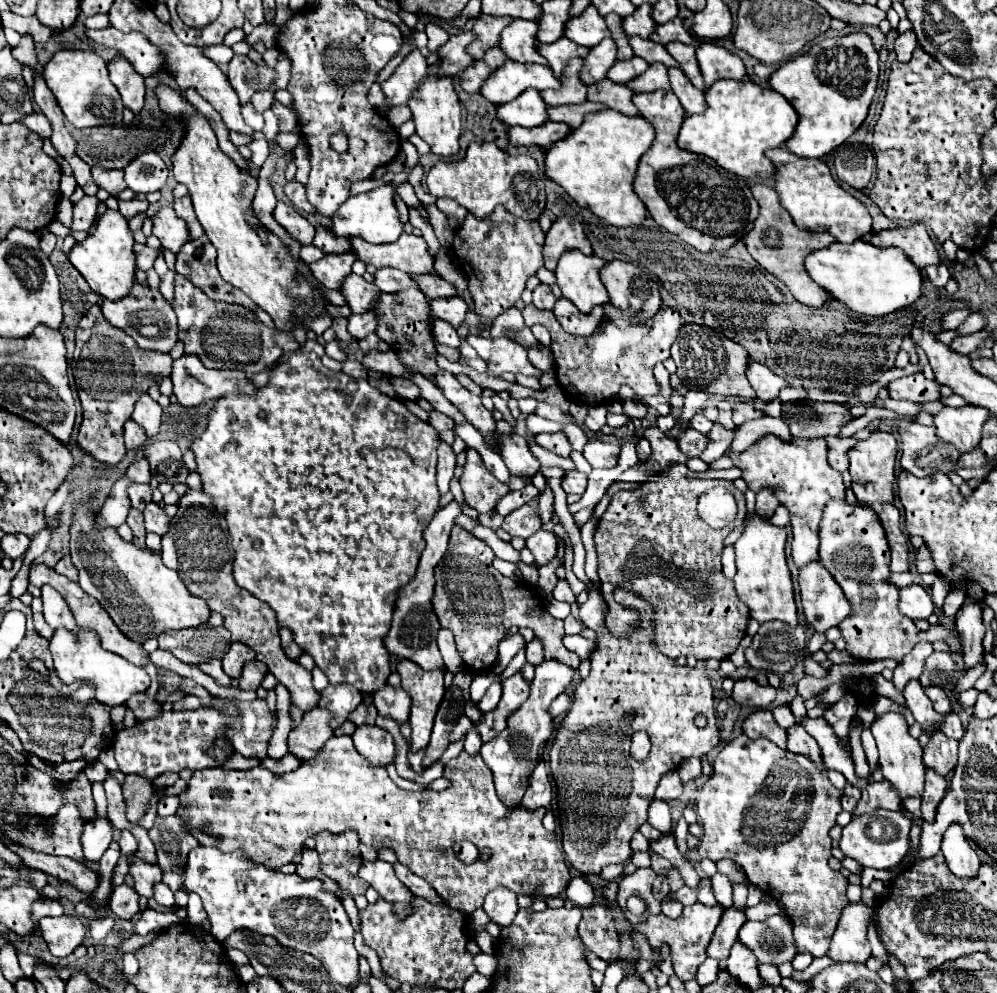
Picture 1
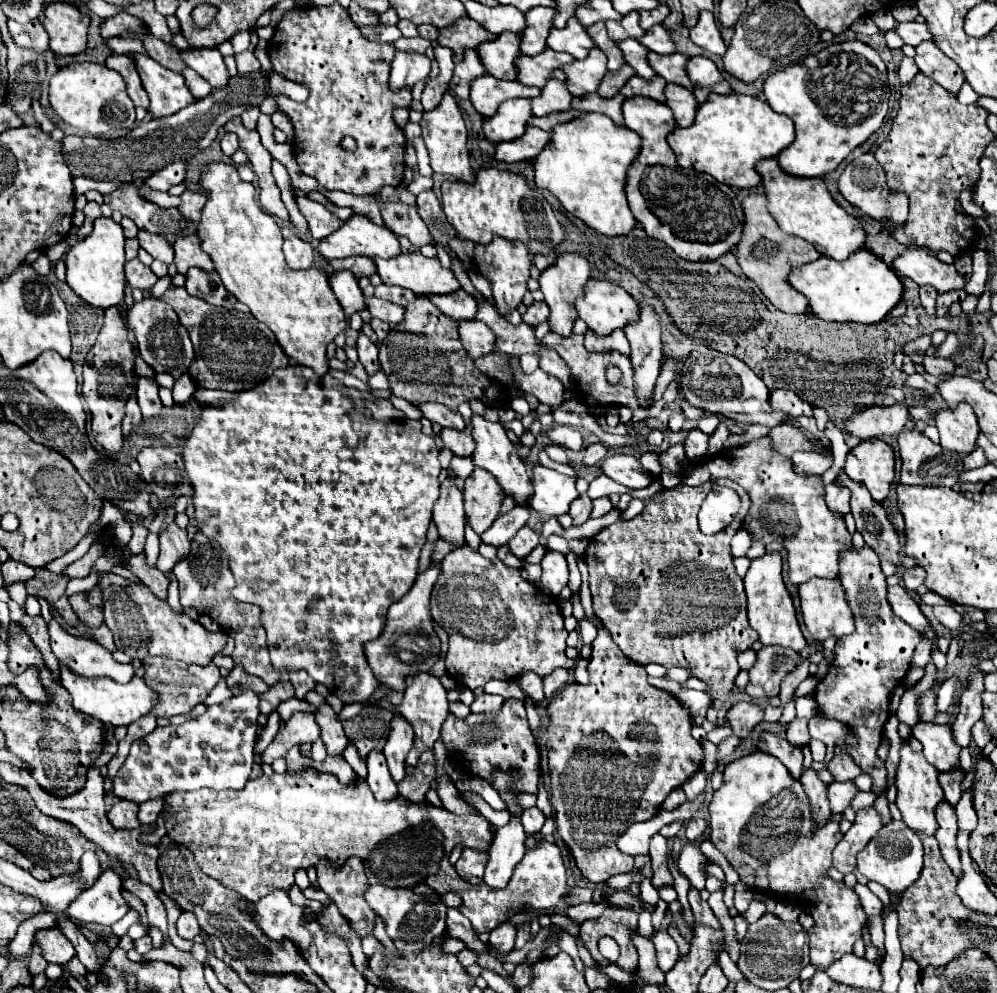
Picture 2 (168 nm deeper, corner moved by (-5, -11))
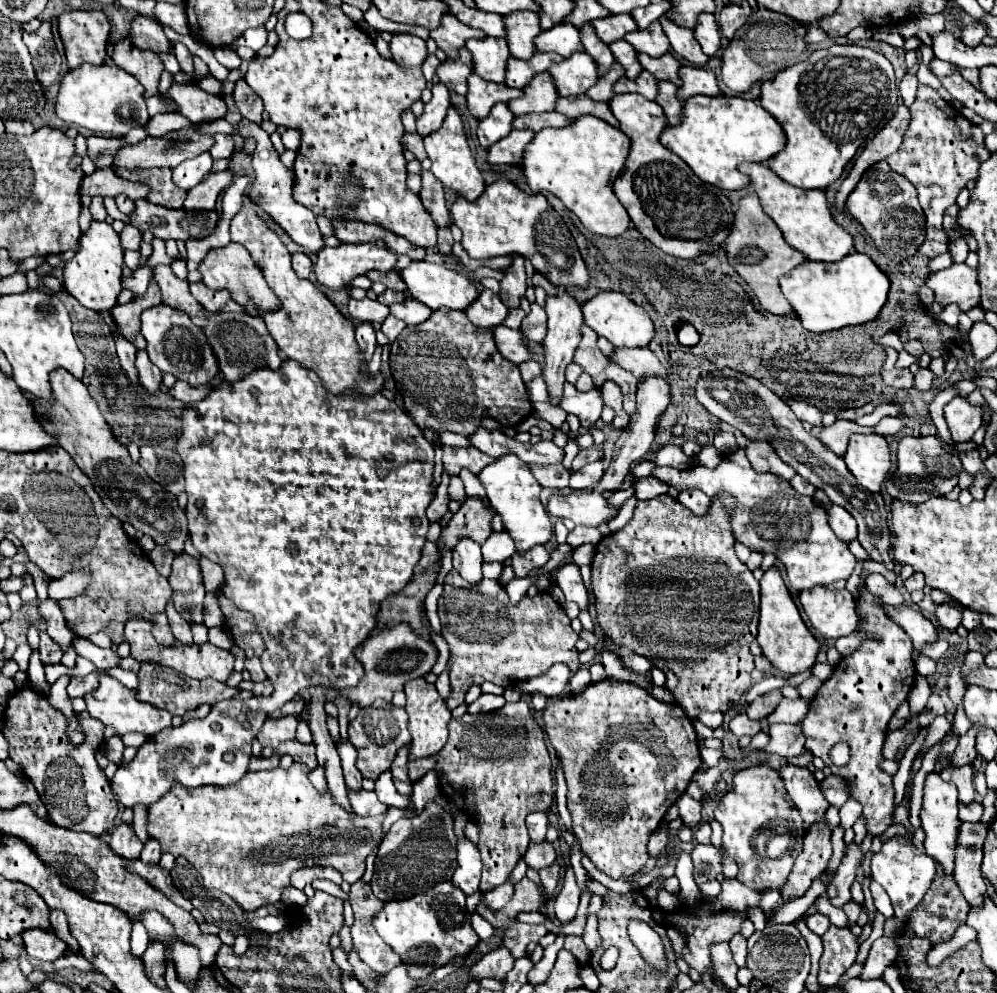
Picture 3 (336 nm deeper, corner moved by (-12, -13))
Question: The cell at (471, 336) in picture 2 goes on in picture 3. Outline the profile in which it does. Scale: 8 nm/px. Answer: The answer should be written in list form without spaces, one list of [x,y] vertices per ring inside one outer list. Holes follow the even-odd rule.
[[[500,325],[500,327],[494,329],[494,337],[496,337],[496,347],[500,349],[500,353],[502,353],[508,361],[512,361],[514,365],[520,365],[520,363],[524,363],[524,361],[536,359],[536,355],[528,349],[528,345],[526,345],[522,333]]]

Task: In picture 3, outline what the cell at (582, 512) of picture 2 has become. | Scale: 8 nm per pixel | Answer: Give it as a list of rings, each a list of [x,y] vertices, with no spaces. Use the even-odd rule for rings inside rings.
[[[576,527],[576,529],[568,535],[566,543],[568,543],[572,549],[576,549],[576,547],[586,545],[586,543],[598,543],[598,539],[600,539],[598,529],[584,529],[584,527]]]

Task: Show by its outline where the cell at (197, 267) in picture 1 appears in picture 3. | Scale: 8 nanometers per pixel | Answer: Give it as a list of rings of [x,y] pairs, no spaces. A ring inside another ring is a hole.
[[[190,283],[190,291],[196,297],[196,301],[208,311],[218,311],[224,307],[226,301],[230,301],[228,291],[212,291],[204,283]]]

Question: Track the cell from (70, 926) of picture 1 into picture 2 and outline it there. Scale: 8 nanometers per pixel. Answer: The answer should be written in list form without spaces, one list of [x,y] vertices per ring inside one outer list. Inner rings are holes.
[[[51,927],[51,929],[41,929],[37,931],[37,941],[43,949],[43,957],[51,963],[65,965],[75,957],[75,947],[65,939],[61,929]]]

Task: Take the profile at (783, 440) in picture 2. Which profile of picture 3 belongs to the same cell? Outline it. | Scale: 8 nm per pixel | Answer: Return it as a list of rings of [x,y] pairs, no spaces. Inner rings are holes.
[[[754,441],[748,443],[744,447],[748,461],[752,463],[752,467],[760,473],[774,473],[786,481],[790,481],[794,477],[794,471],[790,465],[784,465],[780,461],[780,457],[776,457],[776,451],[766,443],[766,441]]]

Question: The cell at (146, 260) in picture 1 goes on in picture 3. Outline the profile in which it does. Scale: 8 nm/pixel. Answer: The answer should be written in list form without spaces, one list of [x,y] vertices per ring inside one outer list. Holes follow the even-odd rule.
[[[140,267],[130,277],[122,279],[122,287],[128,289],[128,291],[132,291],[132,293],[144,293],[148,289],[150,279],[152,279],[152,269]]]

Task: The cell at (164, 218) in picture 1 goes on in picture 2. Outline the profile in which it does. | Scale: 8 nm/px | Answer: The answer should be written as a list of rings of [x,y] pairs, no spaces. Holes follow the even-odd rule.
[[[197,233],[191,235],[179,235],[173,243],[175,251],[175,265],[181,275],[187,275],[189,267],[201,267],[205,271],[213,271],[211,257],[201,249],[201,239]]]

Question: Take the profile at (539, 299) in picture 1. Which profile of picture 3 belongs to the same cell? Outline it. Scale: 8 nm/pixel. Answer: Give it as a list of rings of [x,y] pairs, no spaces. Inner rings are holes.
[[[532,303],[530,309],[532,311],[524,317],[520,331],[524,333],[526,339],[534,343],[542,343],[542,339],[546,337],[546,313],[538,303]]]

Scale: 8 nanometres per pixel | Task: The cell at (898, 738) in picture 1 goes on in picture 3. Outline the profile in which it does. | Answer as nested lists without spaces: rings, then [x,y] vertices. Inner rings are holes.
[[[936,771],[928,773],[926,785],[924,785],[924,801],[922,801],[922,829],[926,831],[926,853],[936,859],[936,863],[942,867],[944,875],[952,875],[954,871],[954,849],[958,843],[958,831],[960,831],[960,819],[958,819],[958,793],[952,783],[946,783],[940,779]]]

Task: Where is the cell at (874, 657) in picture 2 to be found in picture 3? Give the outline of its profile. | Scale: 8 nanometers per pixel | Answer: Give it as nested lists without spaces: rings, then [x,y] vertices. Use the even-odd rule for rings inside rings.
[[[862,597],[858,601],[858,613],[864,619],[860,629],[876,633],[882,641],[864,641],[852,655],[840,659],[832,677],[822,683],[816,697],[810,701],[806,717],[798,723],[806,743],[804,747],[824,761],[833,775],[846,781],[848,793],[862,805],[862,817],[870,835],[882,835],[894,815],[894,787],[892,777],[878,767],[882,759],[882,743],[888,731],[888,719],[896,707],[908,697],[914,685],[914,661],[912,641],[902,627],[898,627],[878,605],[878,599]],[[838,741],[846,741],[850,747],[850,761],[838,767],[830,761],[828,751]]]

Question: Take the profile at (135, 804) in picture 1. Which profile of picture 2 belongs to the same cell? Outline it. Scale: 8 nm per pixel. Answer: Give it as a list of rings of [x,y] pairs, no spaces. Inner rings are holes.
[[[119,799],[111,807],[111,811],[107,815],[109,815],[109,821],[113,823],[113,827],[137,829],[141,825],[137,813],[139,813],[139,803],[133,803],[133,801],[127,801],[127,799]]]

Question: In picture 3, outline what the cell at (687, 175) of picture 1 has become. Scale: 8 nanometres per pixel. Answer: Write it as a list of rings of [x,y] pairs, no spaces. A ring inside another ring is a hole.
[[[636,93],[614,95],[608,105],[620,123],[620,131],[632,141],[630,155],[612,189],[628,211],[634,227],[672,257],[696,259],[702,253],[720,249],[724,237],[728,237],[728,229],[732,229],[734,205],[718,187],[700,181],[676,153],[660,145],[660,133],[666,129],[660,105]],[[690,213],[700,213],[700,217]]]

